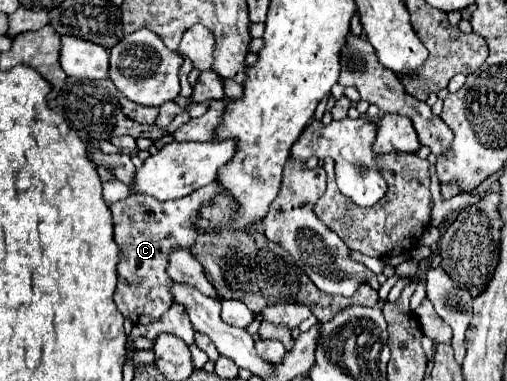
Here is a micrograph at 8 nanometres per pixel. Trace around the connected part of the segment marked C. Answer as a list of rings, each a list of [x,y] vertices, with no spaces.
[[[215,182],[191,192],[179,200],[159,202],[151,196],[129,196],[111,204],[113,214],[113,236],[119,246],[119,264],[117,264],[117,288],[115,304],[125,318],[131,318],[135,324],[157,322],[165,314],[173,298],[169,296],[169,274],[165,272],[167,254],[171,248],[191,248],[193,246],[193,220],[197,220],[197,208],[213,194],[221,192]]]

